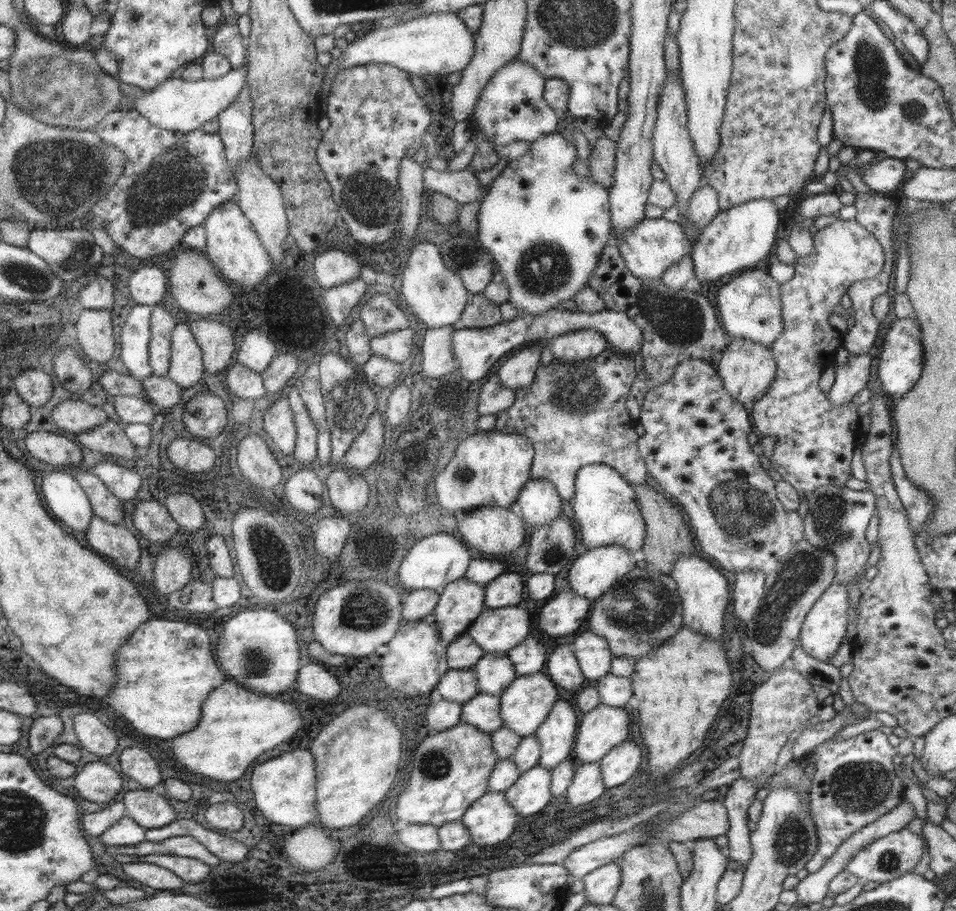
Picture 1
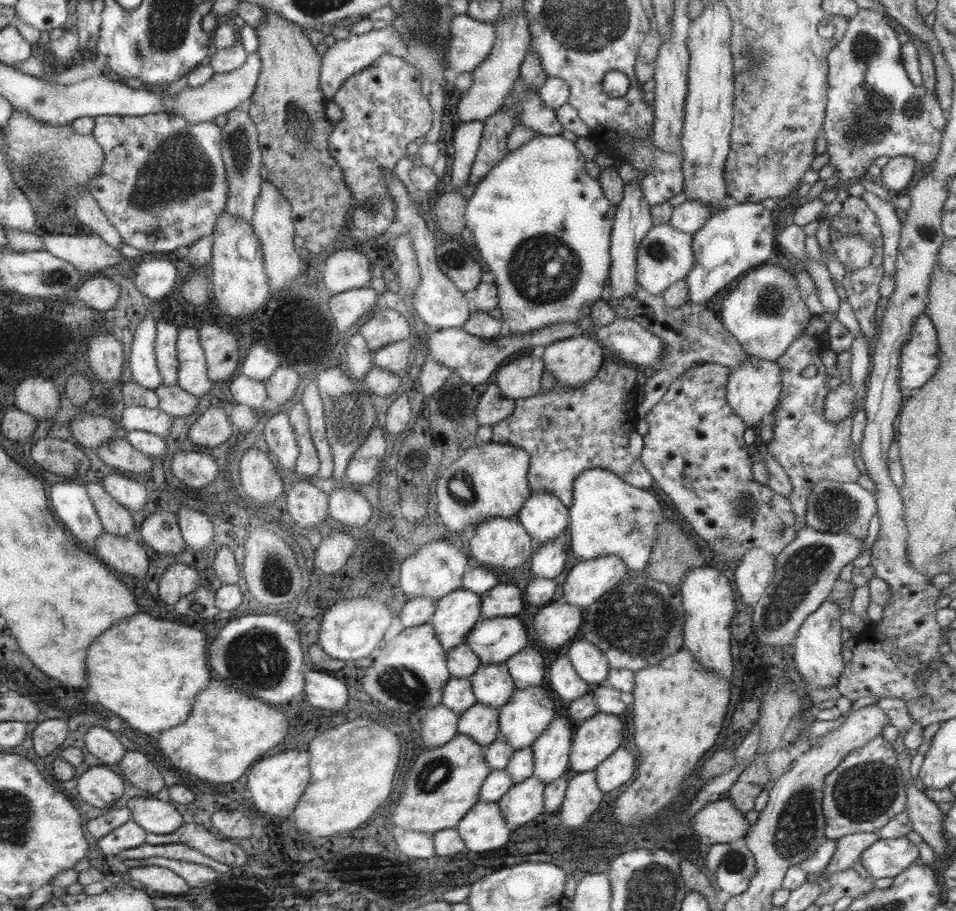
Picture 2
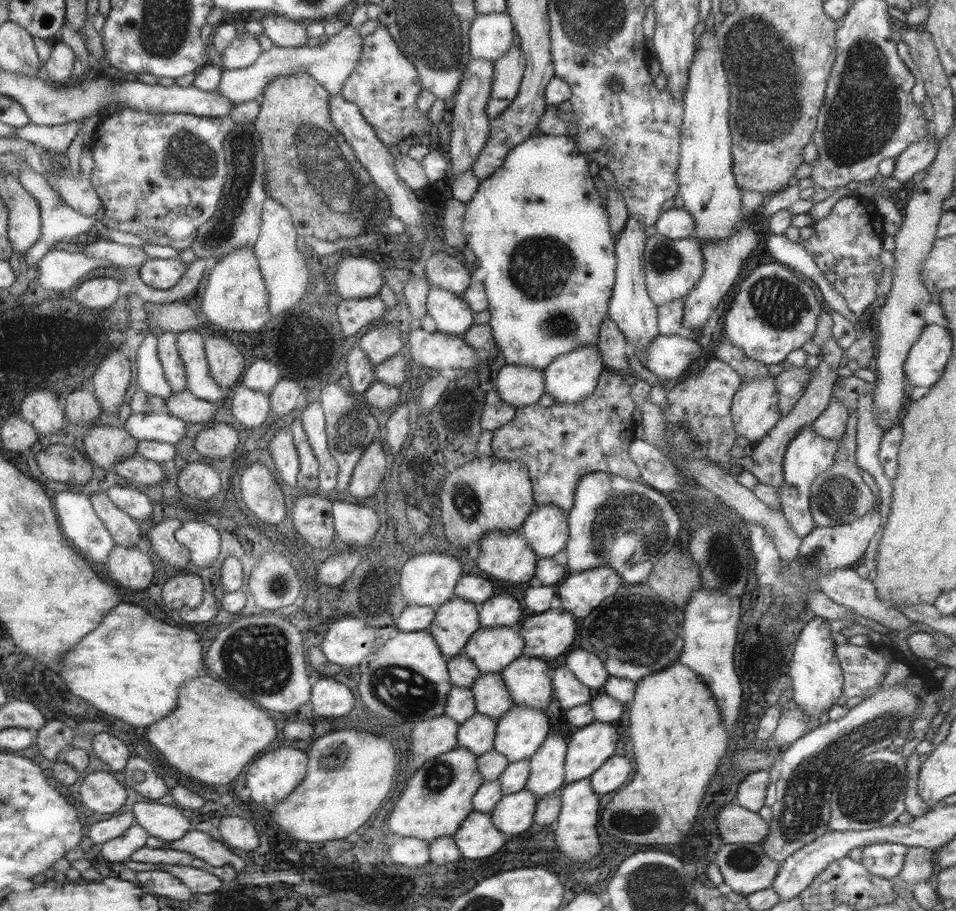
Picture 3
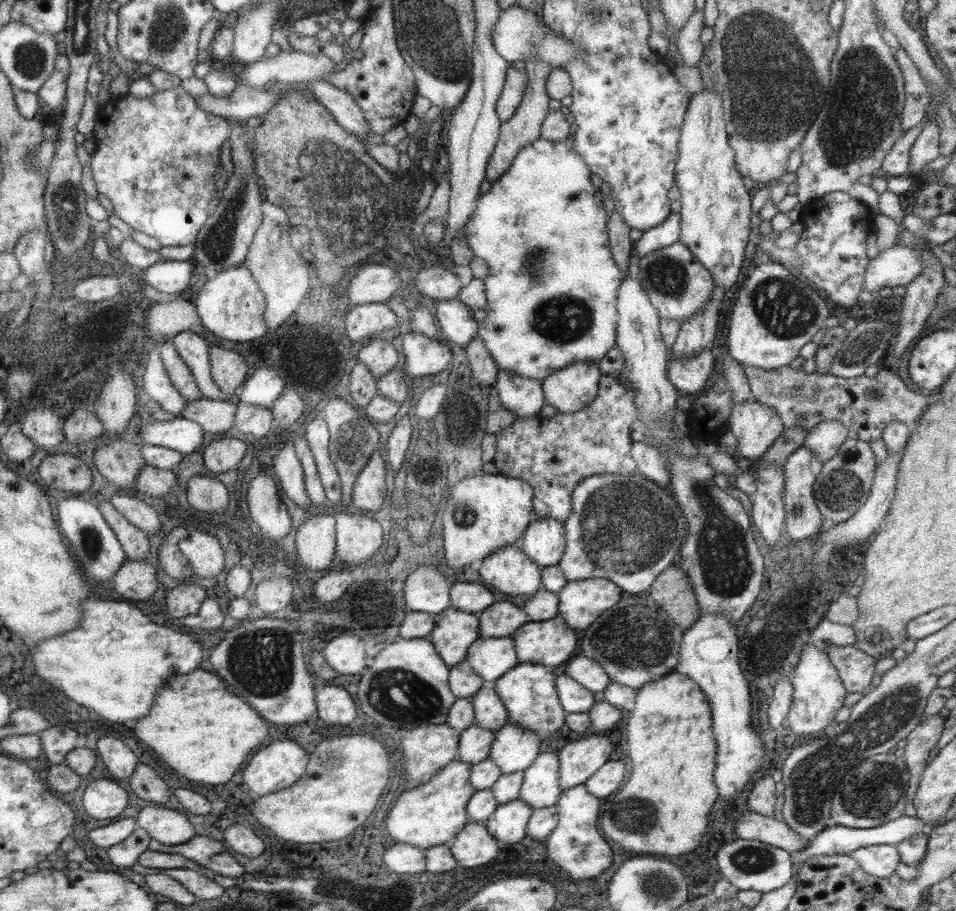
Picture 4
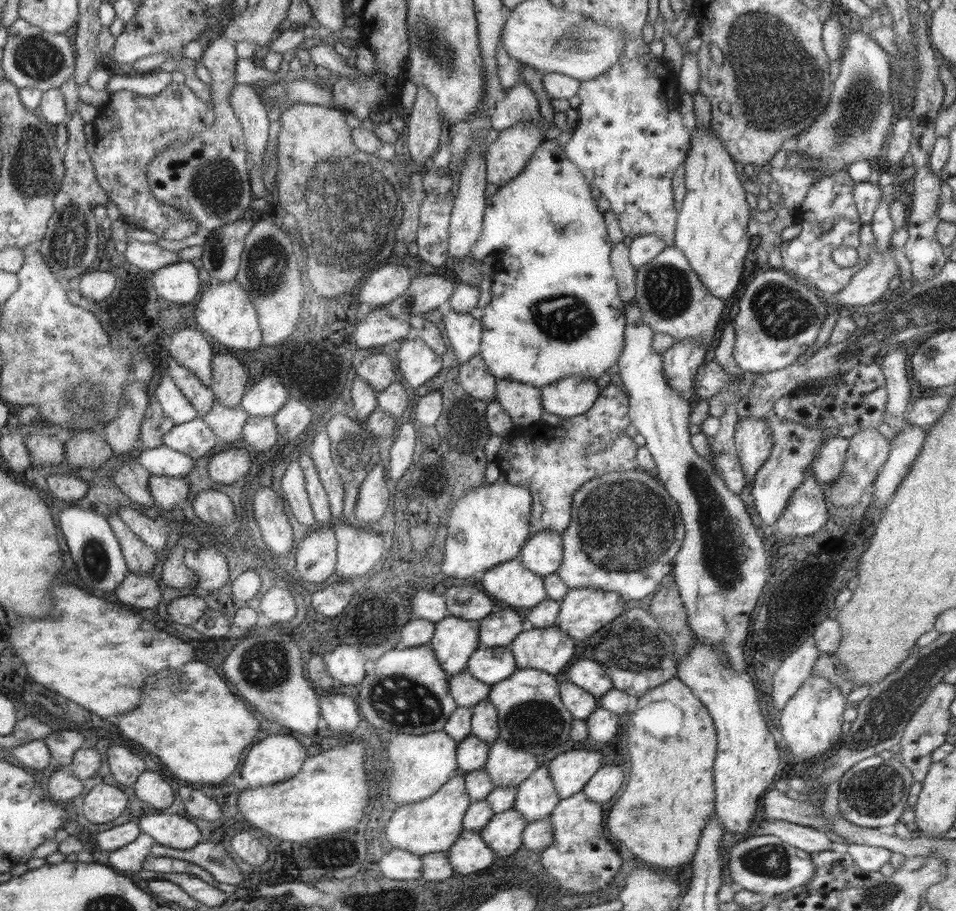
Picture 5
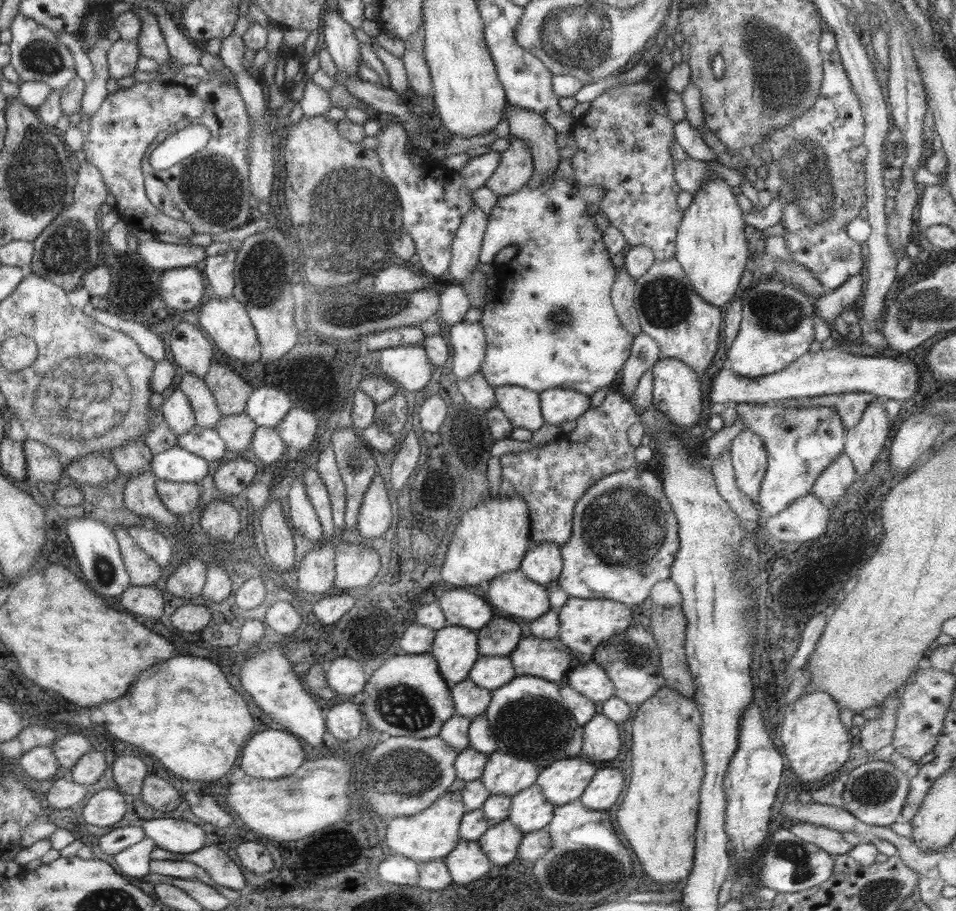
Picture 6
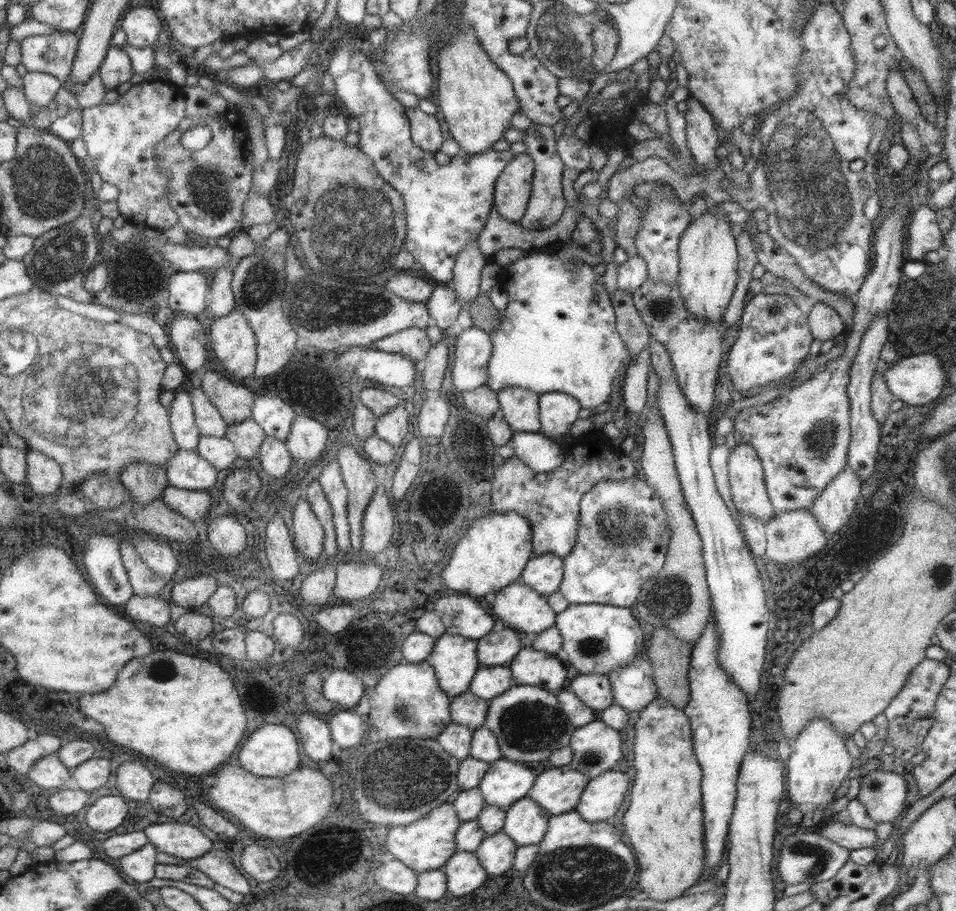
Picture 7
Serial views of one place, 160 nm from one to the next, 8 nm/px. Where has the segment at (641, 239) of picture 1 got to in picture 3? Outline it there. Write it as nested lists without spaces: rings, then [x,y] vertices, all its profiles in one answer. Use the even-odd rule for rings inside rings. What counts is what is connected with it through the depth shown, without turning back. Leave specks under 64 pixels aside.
[[[659,233],[649,235],[644,242],[644,283],[653,304],[659,305],[681,299],[703,274],[703,260],[700,242],[697,238],[670,239]]]

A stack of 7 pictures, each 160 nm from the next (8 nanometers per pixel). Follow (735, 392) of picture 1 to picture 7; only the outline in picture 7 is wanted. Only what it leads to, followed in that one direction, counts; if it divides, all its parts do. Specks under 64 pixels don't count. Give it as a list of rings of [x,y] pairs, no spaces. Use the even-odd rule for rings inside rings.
[[[738,442],[728,456],[728,483],[735,508],[763,524],[775,514],[764,485],[763,469],[755,449]]]

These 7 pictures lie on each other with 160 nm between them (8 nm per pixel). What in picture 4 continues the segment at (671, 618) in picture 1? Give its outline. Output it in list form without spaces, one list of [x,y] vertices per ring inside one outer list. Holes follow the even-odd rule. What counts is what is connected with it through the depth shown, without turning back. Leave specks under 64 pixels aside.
[[[644,592],[635,594],[635,598],[627,593],[627,598],[621,598],[613,608],[603,610],[587,630],[577,632],[577,638],[579,654],[597,662],[609,676],[610,682],[637,690],[645,682],[655,682],[674,671],[682,632],[657,607],[648,592]]]

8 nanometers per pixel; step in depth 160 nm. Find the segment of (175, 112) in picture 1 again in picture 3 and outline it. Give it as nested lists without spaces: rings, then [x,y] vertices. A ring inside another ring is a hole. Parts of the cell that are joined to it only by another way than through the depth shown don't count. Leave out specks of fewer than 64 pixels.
[[[345,23],[337,34],[328,37],[323,44],[311,42],[300,47],[271,45],[268,50],[261,51],[257,55],[253,64],[245,68],[222,69],[220,79],[213,91],[228,98],[233,104],[241,104],[259,98],[266,84],[274,78],[303,71],[314,78],[330,96],[333,96],[340,92],[345,79],[356,68],[363,39],[364,37],[358,36],[356,29],[353,29],[349,23]]]

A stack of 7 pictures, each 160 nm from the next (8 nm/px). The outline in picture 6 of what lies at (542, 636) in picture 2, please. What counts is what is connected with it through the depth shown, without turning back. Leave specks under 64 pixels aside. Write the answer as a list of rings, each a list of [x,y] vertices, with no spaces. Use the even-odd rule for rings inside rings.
[[[532,635],[521,638],[517,647],[508,654],[508,658],[513,666],[515,676],[535,676],[535,678],[543,678],[543,680],[553,683],[561,680],[575,663],[570,650],[565,646],[560,646],[555,639],[541,640]]]

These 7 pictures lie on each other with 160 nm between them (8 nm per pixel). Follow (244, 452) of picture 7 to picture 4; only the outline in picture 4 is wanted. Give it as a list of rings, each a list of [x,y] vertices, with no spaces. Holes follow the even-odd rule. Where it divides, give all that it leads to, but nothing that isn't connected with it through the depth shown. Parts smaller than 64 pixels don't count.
[[[199,397],[185,403],[179,417],[197,423],[203,432],[223,435],[234,424],[236,404]]]

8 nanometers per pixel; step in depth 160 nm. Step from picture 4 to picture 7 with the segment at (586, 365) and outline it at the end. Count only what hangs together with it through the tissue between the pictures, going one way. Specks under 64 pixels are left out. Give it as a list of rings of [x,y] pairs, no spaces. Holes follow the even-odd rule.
[[[545,392],[538,395],[538,419],[541,434],[551,440],[568,436],[572,422],[582,406],[576,398],[562,392]]]

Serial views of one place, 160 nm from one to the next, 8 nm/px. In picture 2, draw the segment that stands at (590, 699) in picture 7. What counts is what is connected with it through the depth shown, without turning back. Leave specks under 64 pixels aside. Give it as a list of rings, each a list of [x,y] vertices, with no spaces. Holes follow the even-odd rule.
[[[575,640],[569,646],[567,658],[569,658],[569,662],[577,676],[592,687],[603,684],[607,679],[607,674],[610,670],[607,658],[591,642]]]

